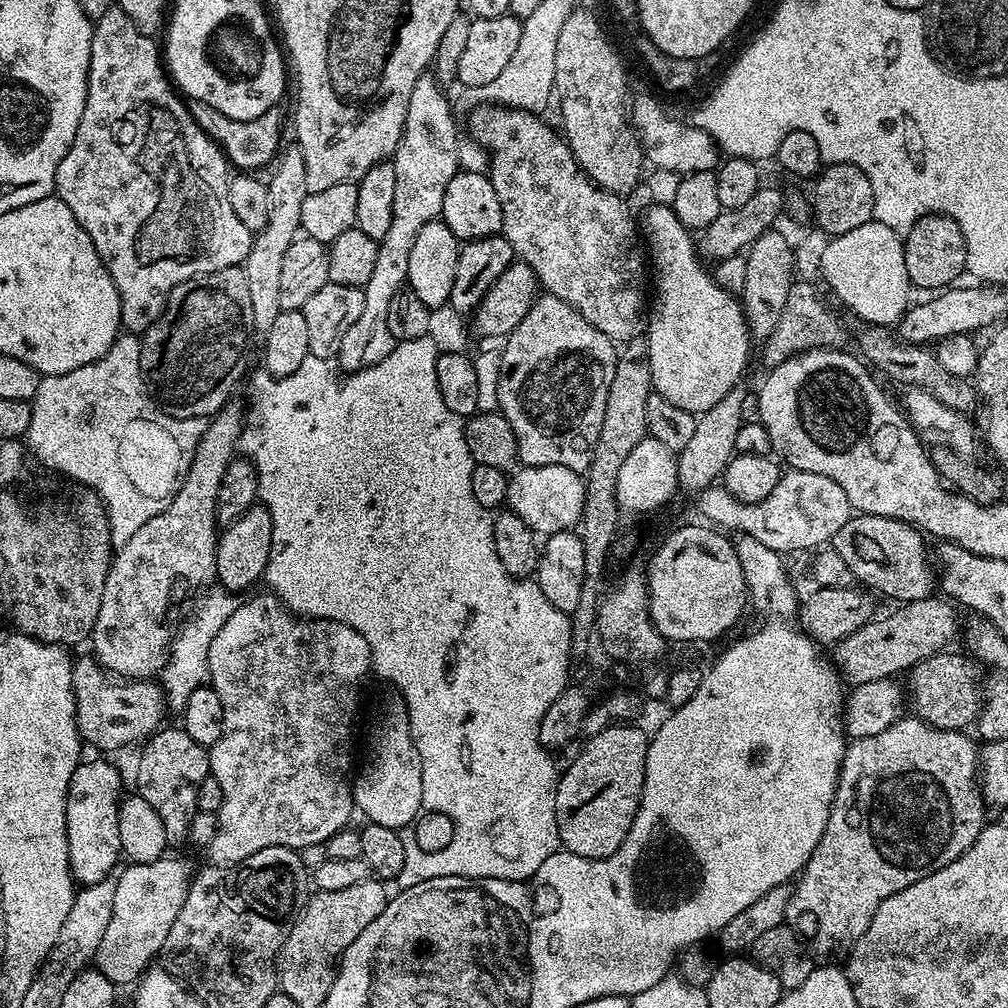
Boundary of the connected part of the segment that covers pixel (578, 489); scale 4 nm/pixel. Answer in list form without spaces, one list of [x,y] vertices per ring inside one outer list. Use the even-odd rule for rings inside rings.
[[[564,466],[519,467],[510,477],[505,503],[533,532],[549,536],[571,531],[580,521],[585,504],[585,479]]]

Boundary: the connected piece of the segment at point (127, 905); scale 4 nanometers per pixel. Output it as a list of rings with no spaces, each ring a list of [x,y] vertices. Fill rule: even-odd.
[[[168,854],[161,855],[160,859],[154,862],[146,862],[145,864],[129,863],[123,869],[121,877],[118,878],[118,888],[114,897],[114,906],[111,911],[110,923],[107,925],[106,934],[102,937],[101,945],[98,946],[97,954],[94,959],[95,967],[99,968],[102,974],[106,974],[106,978],[110,978],[113,984],[123,986],[123,984],[131,985],[153,963],[152,960],[161,955],[164,950],[164,943],[166,942],[166,934],[170,934],[170,926],[174,926],[174,918],[178,918],[178,910],[182,910],[182,906],[186,902],[186,894],[189,886],[192,885],[192,878],[194,875],[194,868],[191,868],[184,860],[179,860],[176,856],[168,856]]]

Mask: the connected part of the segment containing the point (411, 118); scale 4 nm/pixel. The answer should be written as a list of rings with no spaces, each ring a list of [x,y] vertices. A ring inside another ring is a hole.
[[[432,74],[420,76],[418,82],[414,82],[414,88],[410,90],[402,138],[396,147],[395,156],[390,160],[394,166],[394,218],[390,221],[386,238],[378,241],[378,258],[374,262],[373,272],[370,273],[370,282],[366,282],[363,287],[365,302],[362,314],[355,319],[354,326],[350,326],[346,334],[342,334],[340,348],[335,354],[339,367],[345,373],[361,372],[364,368],[382,362],[382,358],[386,358],[396,347],[398,342],[392,337],[386,326],[386,313],[390,311],[390,298],[394,298],[394,294],[401,292],[407,285],[410,249],[414,246],[414,238],[418,238],[418,230],[422,230],[426,222],[440,216],[442,198],[446,198],[446,186],[450,186],[450,178],[454,178],[460,168],[459,148],[462,144],[459,139],[456,140],[456,120],[452,117],[452,108],[448,105],[443,91],[445,92],[445,89]]]

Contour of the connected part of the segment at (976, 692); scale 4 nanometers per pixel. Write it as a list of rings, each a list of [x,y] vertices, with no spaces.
[[[952,651],[938,652],[935,656],[926,658],[908,669],[906,696],[910,701],[911,711],[918,719],[924,720],[938,730],[959,732],[975,725],[980,714],[982,688],[978,680],[976,684],[976,676],[972,673],[973,661],[967,655],[959,656]]]

